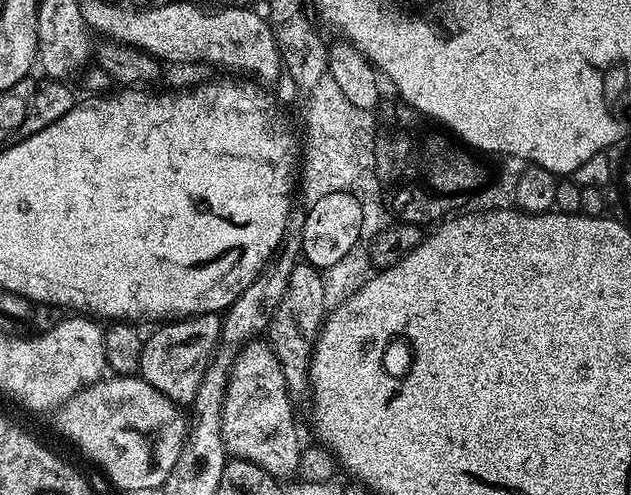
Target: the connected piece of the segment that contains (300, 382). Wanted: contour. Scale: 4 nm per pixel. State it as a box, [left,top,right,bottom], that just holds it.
[266,262,326,404]

